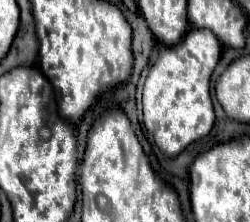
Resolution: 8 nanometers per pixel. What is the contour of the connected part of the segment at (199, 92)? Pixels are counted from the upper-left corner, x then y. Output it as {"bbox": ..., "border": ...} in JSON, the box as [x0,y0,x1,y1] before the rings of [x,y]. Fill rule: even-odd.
{"bbox":[144,29,222,157],"border":[[[190,29],[182,43],[174,47],[160,47],[158,61],[150,67],[144,83],[144,125],[152,135],[156,147],[166,157],[176,157],[190,143],[206,137],[214,125],[214,107],[210,99],[210,75],[216,69],[222,53],[212,31]]]}

